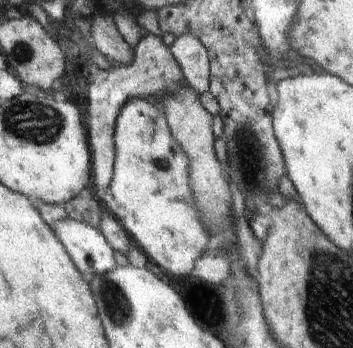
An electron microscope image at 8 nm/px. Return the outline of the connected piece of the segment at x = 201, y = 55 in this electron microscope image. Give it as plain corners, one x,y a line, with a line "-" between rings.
182,34
166,48
178,62
184,74
184,82
198,93
209,92
210,59
208,59
208,51
204,49
202,42
192,34

